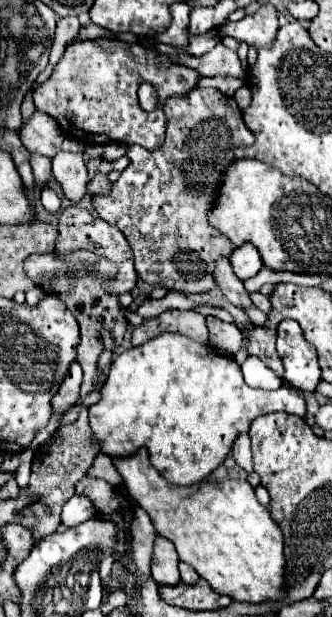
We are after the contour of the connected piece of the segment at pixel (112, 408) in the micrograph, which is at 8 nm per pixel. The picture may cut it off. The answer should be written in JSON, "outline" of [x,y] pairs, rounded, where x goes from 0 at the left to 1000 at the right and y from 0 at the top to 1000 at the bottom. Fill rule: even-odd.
{"outline":[[[485,540],[461,549],[449,549],[443,556],[419,559],[419,562],[395,562],[389,569],[364,572],[340,588],[334,588],[334,598],[328,598],[328,611],[316,618],[316,624],[304,627],[304,650],[274,656],[268,660],[268,682],[274,682],[274,692],[280,692],[280,702],[286,702],[286,712],[304,718],[304,731],[334,737],[334,741],[377,741],[377,737],[395,737],[407,734],[419,724],[443,724],[449,737],[461,741],[461,754],[473,757],[473,763],[509,780],[509,783],[527,783],[527,786],[581,786],[605,776],[617,776],[660,750],[672,750],[678,737],[690,734],[702,715],[714,712],[720,702],[738,702],[750,699],[750,689],[780,676],[780,673],[804,673],[804,669],[822,669],[822,666],[858,666],[858,669],[883,669],[883,673],[901,673],[901,676],[919,676],[919,647],[913,647],[913,637],[883,630],[877,624],[852,621],[840,630],[828,634],[768,634],[756,630],[738,618],[732,618],[732,608],[726,608],[726,598],[720,592],[708,588],[702,579],[684,579],[684,575],[666,575],[654,572],[648,566],[636,562],[605,562],[593,559],[587,553],[575,553],[569,546],[551,546],[551,543],[533,543],[533,540]]]}

